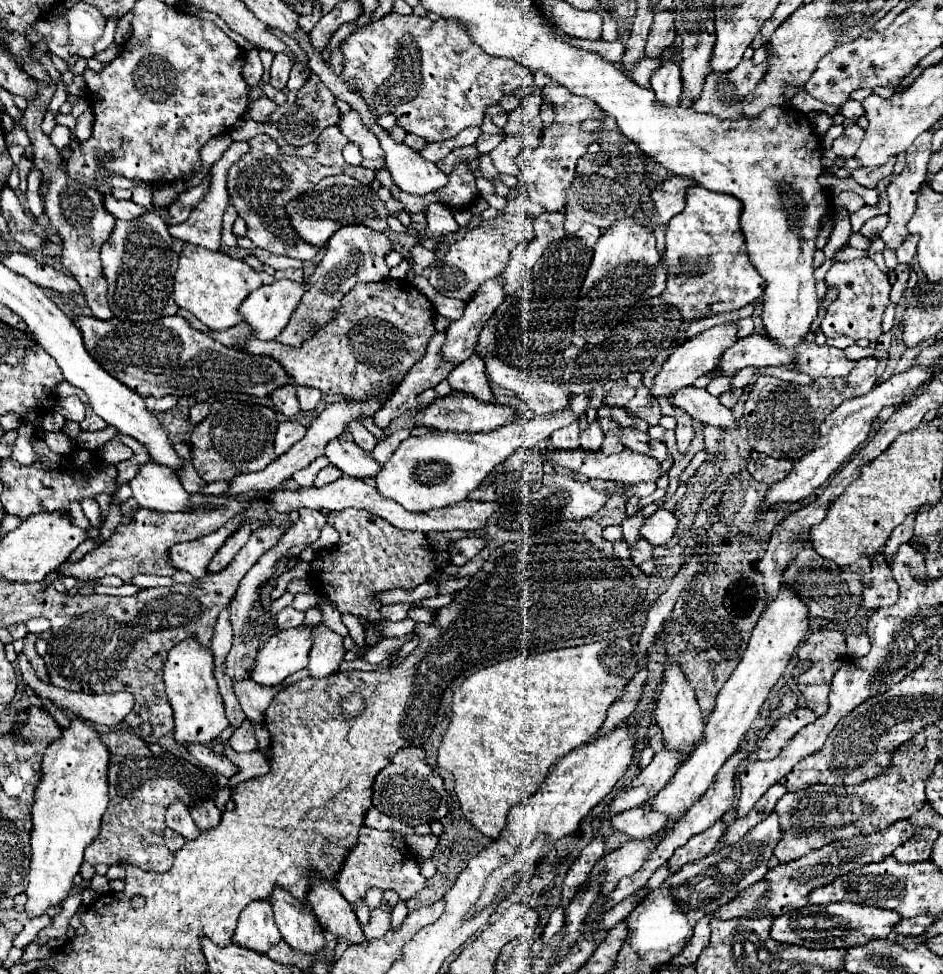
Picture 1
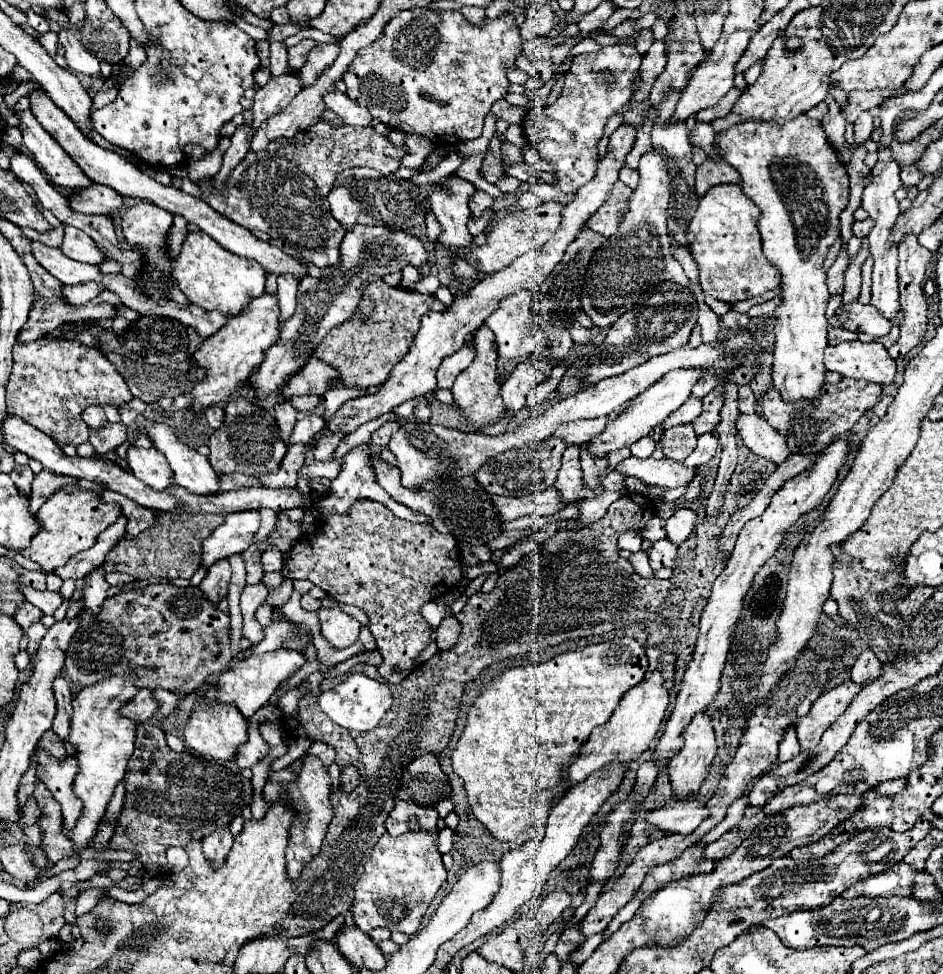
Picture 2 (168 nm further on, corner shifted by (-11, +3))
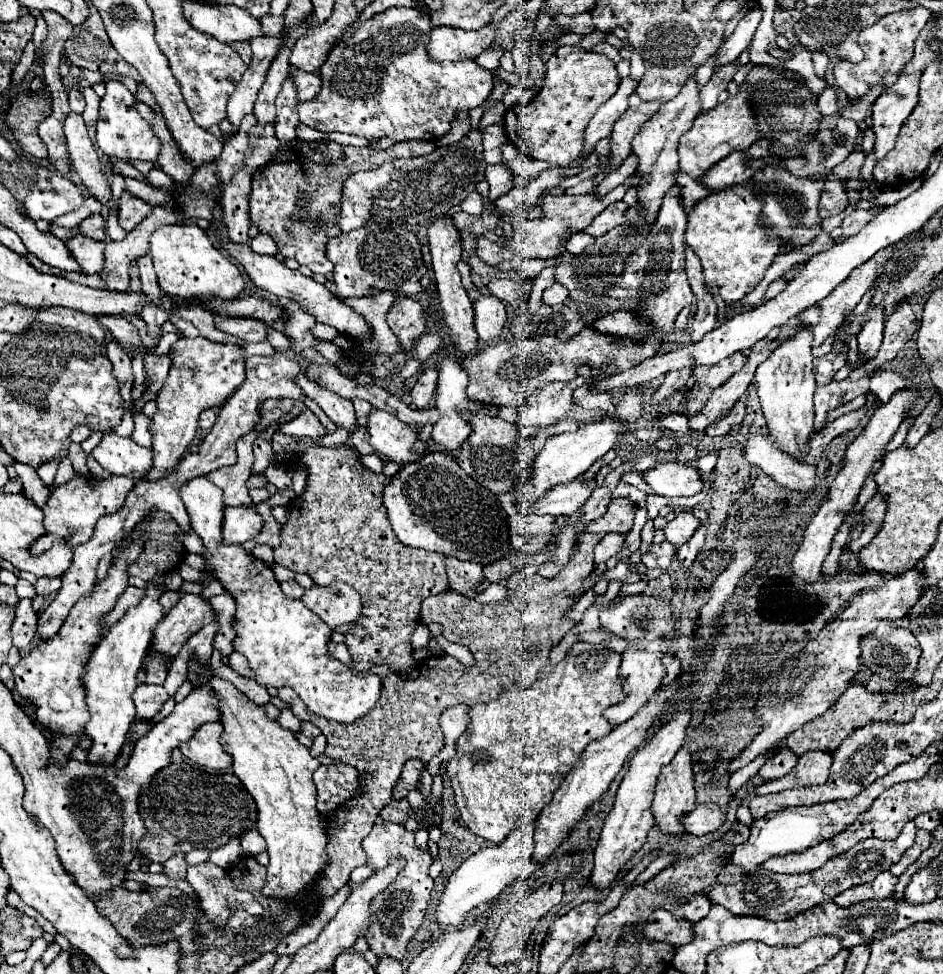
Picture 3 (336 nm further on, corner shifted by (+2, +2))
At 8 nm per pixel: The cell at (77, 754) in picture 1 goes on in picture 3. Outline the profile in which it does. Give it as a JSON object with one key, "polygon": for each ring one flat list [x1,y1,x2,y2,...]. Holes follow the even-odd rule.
{"polygon":[[167,572,153,576,147,586,141,602,137,606,131,606,123,618,107,632,107,636,99,642,95,648,87,674,85,674,85,686,87,686,87,706,91,712,91,720,85,726,85,732,93,738,93,746,89,750,89,762,91,764,103,764,111,766,125,742,125,734,135,720,135,704,133,704,133,690,137,688,137,672,141,668,141,662,149,650,149,642,153,638,153,630,157,622,165,616,163,608,159,606,159,598,165,592,165,580,169,578]]}

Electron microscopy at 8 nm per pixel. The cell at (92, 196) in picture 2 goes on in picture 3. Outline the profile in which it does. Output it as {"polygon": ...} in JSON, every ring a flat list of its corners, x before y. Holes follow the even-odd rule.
{"polygon":[[31,162,31,166,37,170,37,184,23,200,23,212,31,220,53,222,83,204,83,194,73,182,39,162]]}

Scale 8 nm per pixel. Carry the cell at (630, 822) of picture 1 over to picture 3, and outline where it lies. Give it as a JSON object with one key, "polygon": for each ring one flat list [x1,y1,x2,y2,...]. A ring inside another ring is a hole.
{"polygon":[[699,804,693,812,681,818,685,830,695,836,705,836,715,832,725,822,725,812,717,804]]}

